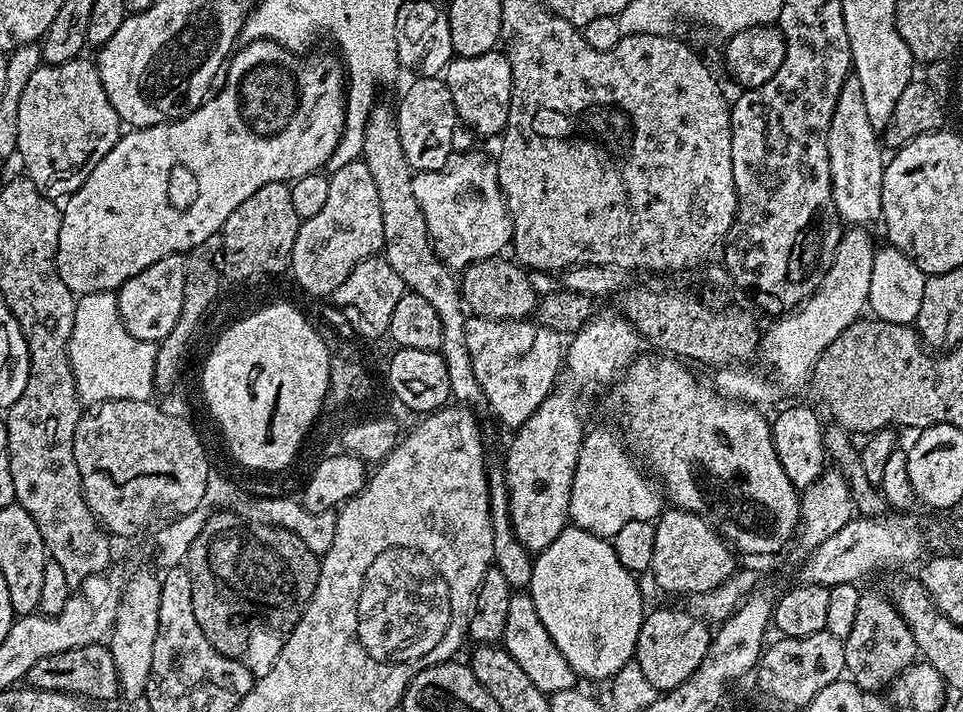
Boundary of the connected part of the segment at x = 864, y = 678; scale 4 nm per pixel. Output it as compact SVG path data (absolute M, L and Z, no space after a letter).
M861 591L858 598L858 614L854 626L844 642L844 666L852 683L871 694L895 681L911 664L917 663L918 653L914 634L902 618L895 604L880 592Z

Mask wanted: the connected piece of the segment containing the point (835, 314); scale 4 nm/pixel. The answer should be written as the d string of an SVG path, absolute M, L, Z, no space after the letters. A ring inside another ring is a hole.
M864 226L849 227L841 235L834 254L834 262L828 273L822 278L822 282L816 287L815 292L801 300L795 310L784 314L784 317L773 328L765 327L763 329L758 349L759 359L764 359L772 367L773 374L786 387L792 388L795 384L802 383L804 372L810 371L809 373L811 373L819 365L826 346L830 346L830 342L834 342L834 338L838 338L838 334L842 334L842 330L846 330L846 326L850 326L865 315L870 294L870 270L874 270L874 258L878 251L878 244L872 241L872 236L868 231L869 229Z

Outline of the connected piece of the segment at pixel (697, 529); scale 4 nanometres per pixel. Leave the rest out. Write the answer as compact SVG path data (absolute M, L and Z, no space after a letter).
M675 506L661 511L655 521L654 558L650 576L664 592L677 592L683 598L693 593L714 590L737 571L737 557L728 541L716 533L698 514Z

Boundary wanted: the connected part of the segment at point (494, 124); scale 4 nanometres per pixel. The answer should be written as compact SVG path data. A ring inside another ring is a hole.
M493 50L478 54L474 58L456 56L449 61L442 73L444 85L454 98L457 121L480 136L499 137L508 124L510 94L512 93L512 71L503 51Z

